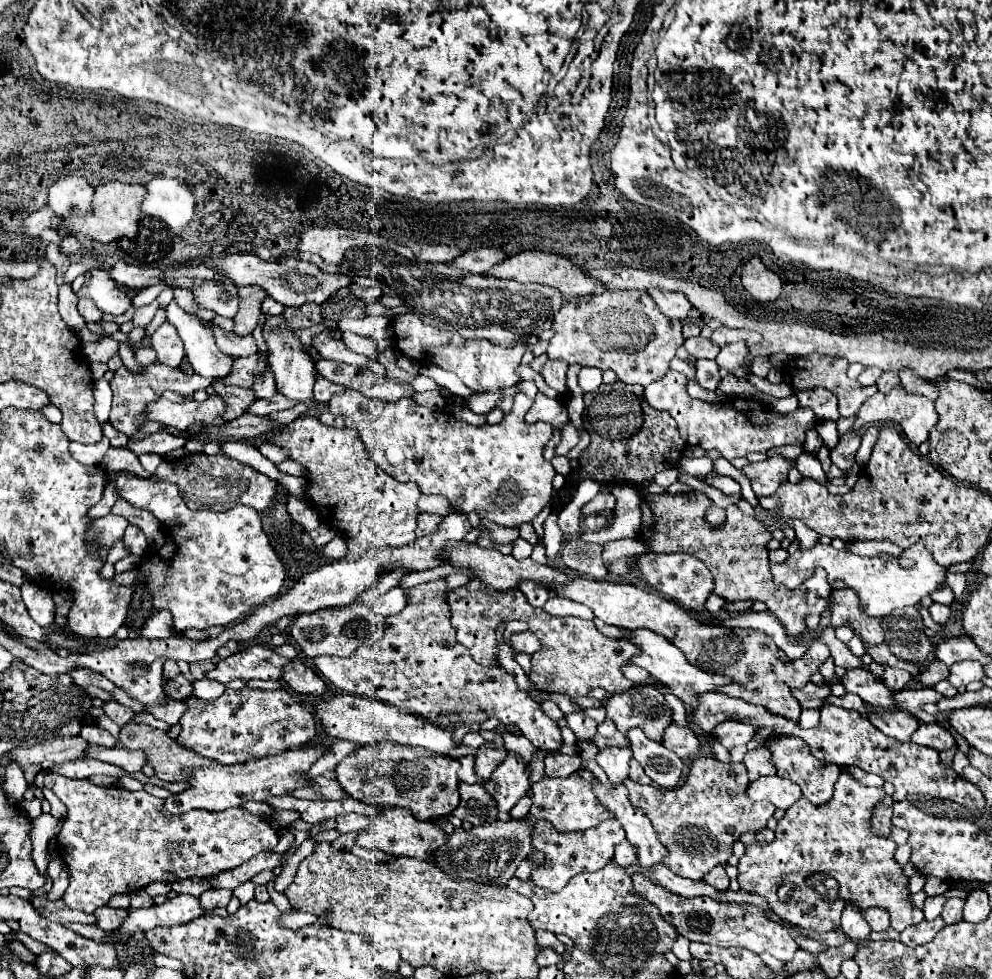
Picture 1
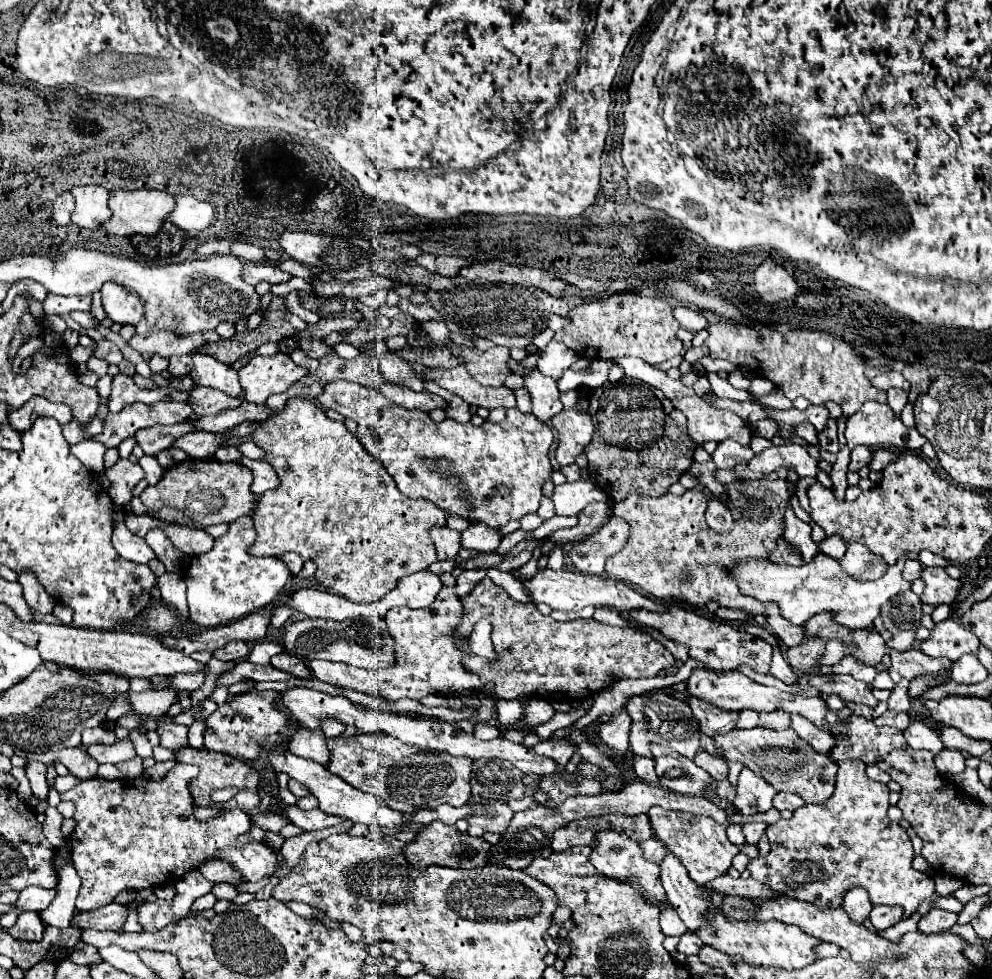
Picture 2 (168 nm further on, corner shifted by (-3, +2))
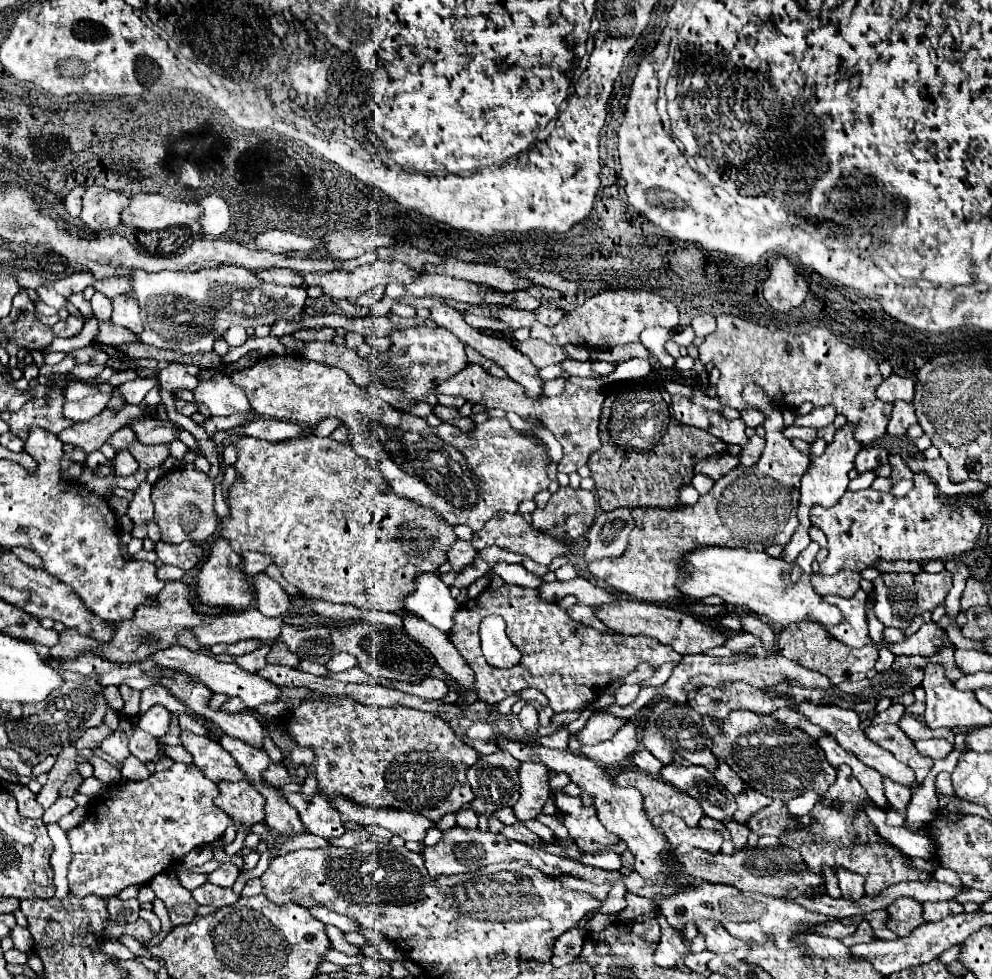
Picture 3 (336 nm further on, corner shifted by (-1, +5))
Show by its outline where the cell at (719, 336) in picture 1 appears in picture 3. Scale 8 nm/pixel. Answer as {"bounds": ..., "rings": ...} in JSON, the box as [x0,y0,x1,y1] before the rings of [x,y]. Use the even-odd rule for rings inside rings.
{"bounds":[700,314,892,444],"rings":[[[720,314],[716,318],[716,330],[706,336],[706,340],[700,344],[700,360],[704,364],[712,362],[720,370],[720,382],[718,382],[718,398],[736,410],[746,408],[748,404],[742,400],[740,392],[746,384],[754,382],[766,390],[766,394],[780,406],[798,408],[802,402],[812,402],[814,406],[826,406],[832,404],[840,414],[848,418],[848,422],[856,424],[856,440],[862,444],[870,444],[886,434],[886,424],[890,420],[892,404],[878,400],[876,386],[882,382],[882,376],[878,372],[878,364],[862,350],[852,348],[840,338],[836,338],[828,328],[812,328],[806,334],[790,334],[786,330],[770,332],[768,328],[750,324],[748,320],[742,320],[734,314]]]}

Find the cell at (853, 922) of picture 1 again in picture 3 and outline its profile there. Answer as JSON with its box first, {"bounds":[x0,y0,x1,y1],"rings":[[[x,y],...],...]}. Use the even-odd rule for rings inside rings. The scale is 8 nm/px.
{"bounds":[836,872,864,900],"rings":[[[838,872],[836,876],[840,880],[842,898],[860,900],[864,896],[864,880],[862,880],[862,876],[858,876],[854,872]]]}

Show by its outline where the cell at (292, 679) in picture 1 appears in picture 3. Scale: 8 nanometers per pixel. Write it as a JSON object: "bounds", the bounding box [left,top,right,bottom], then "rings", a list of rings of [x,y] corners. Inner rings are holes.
{"bounds":[266,642,300,668],"rings":[[[276,642],[276,644],[272,646],[272,650],[268,652],[266,660],[268,660],[270,664],[282,664],[282,666],[290,666],[290,668],[298,668],[298,664],[300,664],[298,656],[294,656],[282,642]]]}

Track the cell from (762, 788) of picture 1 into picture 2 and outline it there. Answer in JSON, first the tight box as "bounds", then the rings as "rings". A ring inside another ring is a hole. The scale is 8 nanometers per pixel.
{"bounds":[774,793,806,811],"rings":[[[778,793],[778,795],[774,797],[774,807],[776,807],[778,811],[784,811],[784,809],[796,811],[796,809],[802,807],[802,805],[806,805],[806,801],[804,801],[800,795],[794,795],[794,793]]]}

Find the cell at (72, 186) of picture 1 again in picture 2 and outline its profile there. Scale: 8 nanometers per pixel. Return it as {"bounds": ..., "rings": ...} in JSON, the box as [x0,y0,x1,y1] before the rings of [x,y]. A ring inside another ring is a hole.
{"bounds":[70,185,110,229],"rings":[[[86,185],[70,189],[76,199],[76,209],[72,213],[72,223],[84,229],[98,229],[106,219],[110,219],[108,197],[110,191],[102,185]]]}

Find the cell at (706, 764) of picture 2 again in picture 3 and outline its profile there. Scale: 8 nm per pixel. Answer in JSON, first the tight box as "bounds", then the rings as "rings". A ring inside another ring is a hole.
{"bounds":[714,760,744,794],"rings":[[[718,760],[718,768],[716,768],[716,772],[714,772],[714,778],[716,778],[720,784],[724,784],[732,794],[742,792],[742,788],[744,788],[742,778],[738,778],[736,772],[734,772],[724,760]]]}

